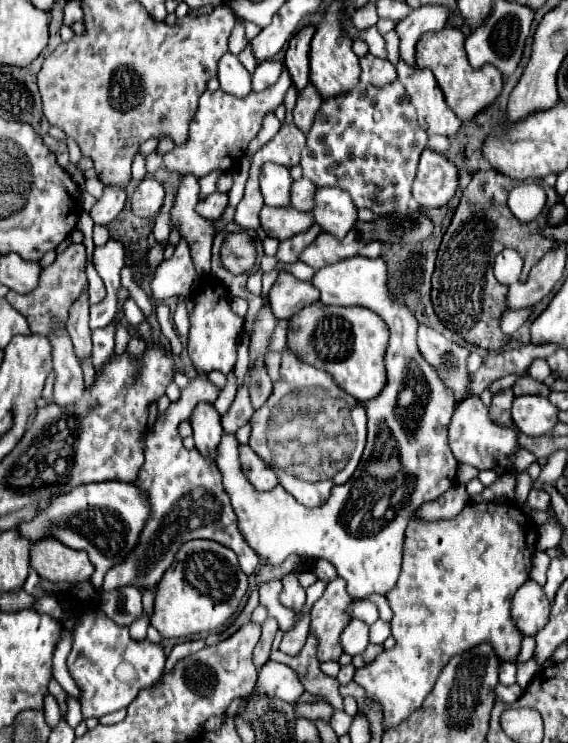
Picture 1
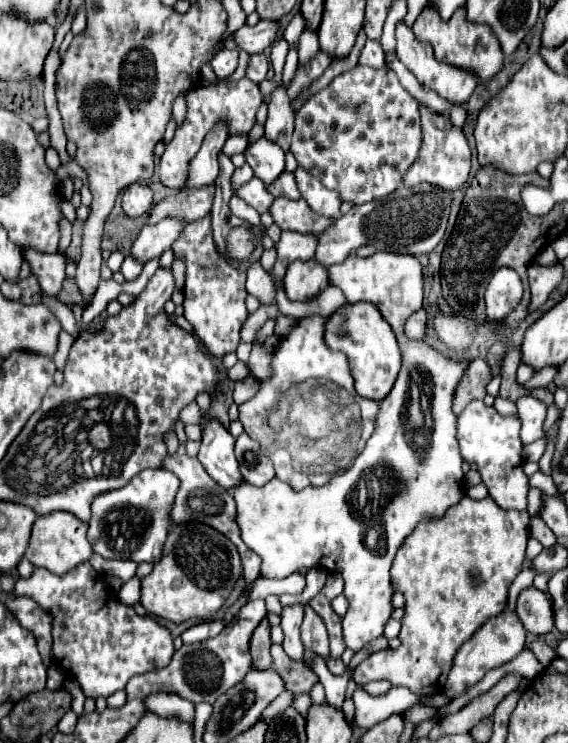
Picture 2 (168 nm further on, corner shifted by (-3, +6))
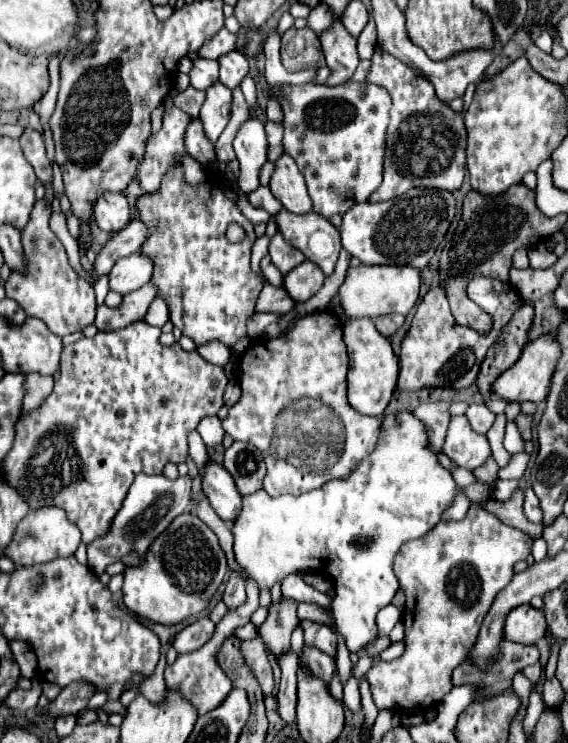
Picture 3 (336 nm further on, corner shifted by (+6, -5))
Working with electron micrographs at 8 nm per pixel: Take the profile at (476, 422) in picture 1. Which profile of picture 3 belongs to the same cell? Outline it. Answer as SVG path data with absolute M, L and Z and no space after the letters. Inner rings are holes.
M457 416L449 424L443 454L447 454L457 466L475 470L489 458L491 448L485 434L477 434L465 416Z

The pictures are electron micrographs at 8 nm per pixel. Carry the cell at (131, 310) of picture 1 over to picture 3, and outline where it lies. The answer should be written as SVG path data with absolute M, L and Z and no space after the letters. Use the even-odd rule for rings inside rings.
M101 276L101 278L99 278L99 282L96 282L93 287L94 291L95 291L96 302L97 302L98 306L104 304L105 296L109 292L108 282L109 282L109 280L108 280L107 276Z

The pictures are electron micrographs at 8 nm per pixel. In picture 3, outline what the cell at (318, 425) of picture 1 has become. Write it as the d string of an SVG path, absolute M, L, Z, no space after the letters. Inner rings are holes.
M327 310L297 318L297 324L279 338L255 340L239 358L241 400L229 408L223 430L233 440L251 442L269 454L265 463L270 461L266 466L271 476L263 480L269 496L311 492L325 482L325 476L327 482L347 478L375 450L381 420L355 412L347 402L347 368L349 356L339 318ZM305 412L307 418L303 418Z

